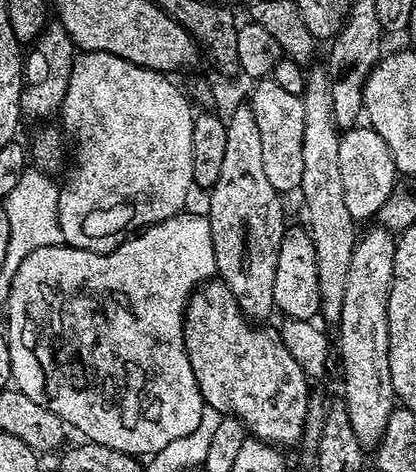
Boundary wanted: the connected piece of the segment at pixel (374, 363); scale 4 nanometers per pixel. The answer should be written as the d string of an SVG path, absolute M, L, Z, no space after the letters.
M376 231L370 236L362 235L353 246L341 322L335 328L337 348L341 351L341 372L345 375L343 403L351 418L351 426L355 426L355 438L359 438L363 446L376 446L381 441L387 430L387 418L391 418L395 407L387 318L395 240L388 231Z

